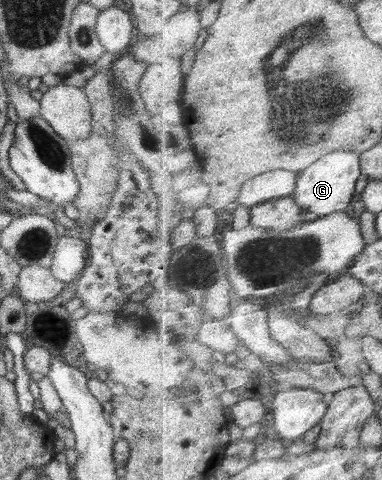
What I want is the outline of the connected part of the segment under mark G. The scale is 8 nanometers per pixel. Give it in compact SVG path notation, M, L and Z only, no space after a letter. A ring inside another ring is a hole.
M338 149L301 172L298 188L293 197L302 208L308 208L308 212L316 213L319 218L336 212L346 212L357 197L357 186L363 173L363 159L360 153Z

